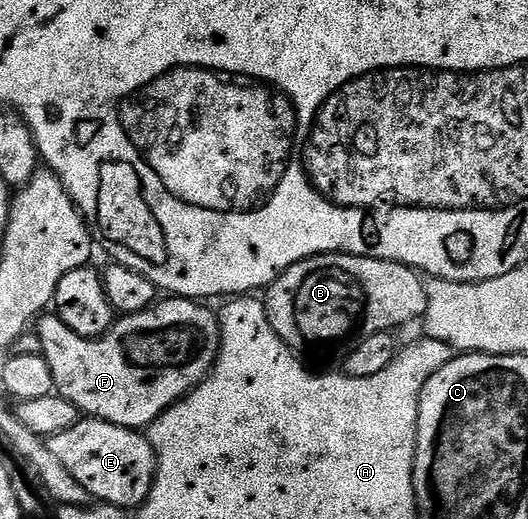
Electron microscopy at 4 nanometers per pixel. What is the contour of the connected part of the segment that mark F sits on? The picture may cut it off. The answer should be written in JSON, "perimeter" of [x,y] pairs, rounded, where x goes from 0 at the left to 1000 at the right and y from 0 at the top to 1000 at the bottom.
{"perimeter":[[[313,574],[307,586],[303,580],[292,584],[286,593],[273,593],[269,601],[258,601],[246,609],[231,607],[227,613],[216,615],[210,630],[193,647],[174,651],[142,644],[142,636],[134,636],[134,628],[127,628],[106,605],[80,607],[68,618],[66,638],[78,661],[78,684],[83,686],[89,705],[97,705],[97,728],[100,730],[106,761],[127,767],[127,775],[140,778],[163,803],[180,809],[201,809],[218,821],[233,821],[254,829],[280,827],[282,819],[292,817],[326,778],[345,771],[367,744],[381,738],[396,723],[405,697],[411,696],[411,684],[419,672],[419,628],[405,595],[402,601],[400,595],[386,593],[381,586],[386,584],[366,574]]]}

